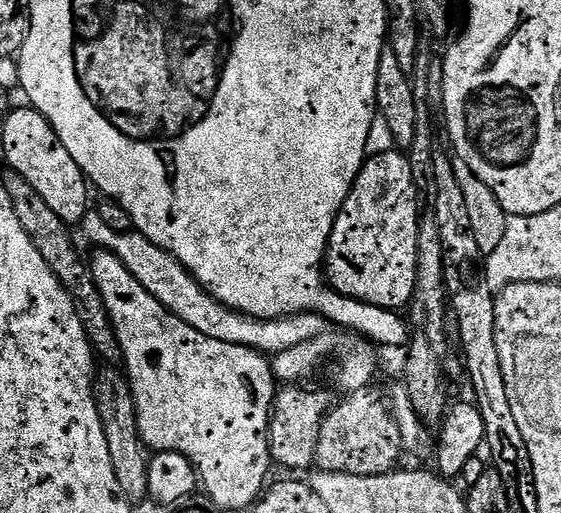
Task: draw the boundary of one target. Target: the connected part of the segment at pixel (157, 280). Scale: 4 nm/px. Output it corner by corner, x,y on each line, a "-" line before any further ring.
95,212
85,215
85,221
80,223
79,230
82,236
93,245
93,248
110,250
115,256
119,256
119,260
127,264
131,276
135,276
135,280
139,280
143,288
147,288
147,292
151,292
151,296
155,296
159,304
163,304
163,308
179,316
179,320
191,324
195,332
203,332
203,336
211,336
211,340
223,340
227,344
250,346
252,350
260,350
272,356
281,350
295,348
304,342
320,339
325,326
327,327
326,319
316,312
266,320
251,318
248,314
240,314
237,310
229,310
223,303
216,302
190,276
187,268
183,268
178,258
171,256
163,248
151,244
151,240
147,240
139,233
120,234
107,228
107,224
103,224
103,220

